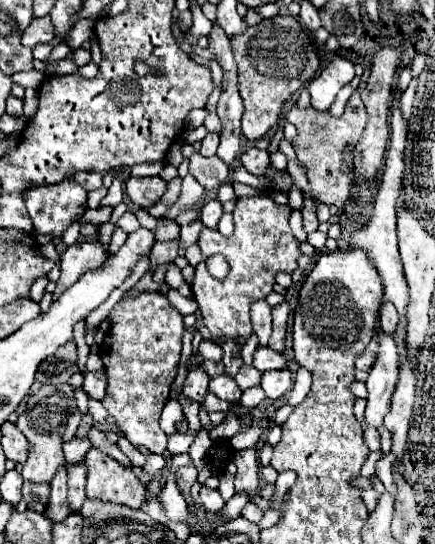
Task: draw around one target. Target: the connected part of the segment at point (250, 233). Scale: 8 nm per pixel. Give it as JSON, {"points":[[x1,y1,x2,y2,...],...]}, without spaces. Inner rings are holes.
{"points":[[251,196,251,198,239,198,237,206,233,210,235,220,235,232,231,236,221,236,217,230,203,228,199,234,199,248,203,256,223,254,229,262,229,274,225,280,215,280,205,264,197,264,195,268,195,280,191,284,193,298,199,304,199,310,203,314,205,326,211,332,211,338,225,338,223,348,223,364,225,374,235,376,243,364,239,352,235,352,237,338,249,338,251,336,251,320,249,320,249,306,265,298,269,292,273,292,275,274,287,272,293,274,297,268,297,258,301,256,299,242,291,234,289,228,289,204,277,206,269,196]]}

